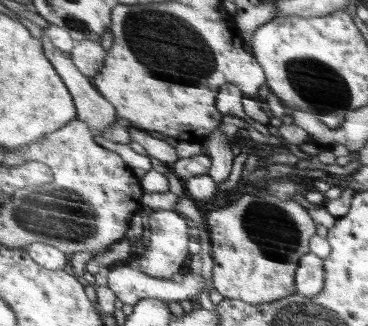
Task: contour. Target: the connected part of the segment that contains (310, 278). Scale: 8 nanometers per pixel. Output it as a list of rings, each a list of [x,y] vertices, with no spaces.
[[[307,253],[301,259],[295,278],[296,293],[308,298],[315,297],[324,288],[323,260],[314,253]]]

